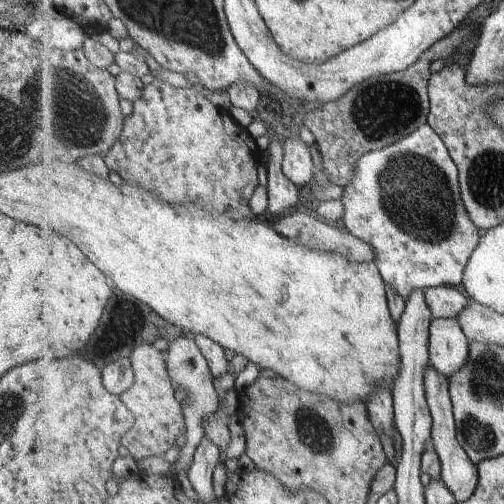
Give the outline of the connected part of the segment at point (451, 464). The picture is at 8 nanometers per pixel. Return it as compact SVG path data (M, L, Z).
M433 363L428 364L424 372L426 399L433 417L432 438L430 445L440 456L442 462L442 478L445 484L455 494L458 502L468 501L474 496L478 482L477 465L463 450L456 437L456 422L454 419L454 406L450 395L450 380Z

